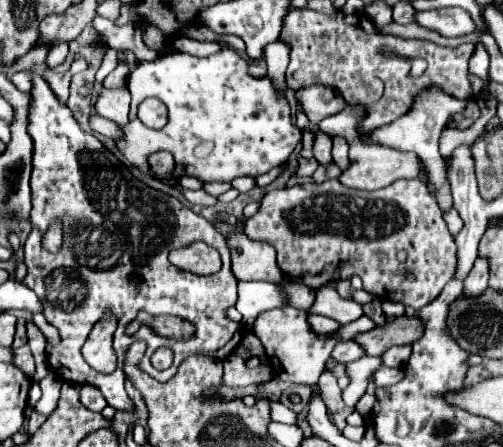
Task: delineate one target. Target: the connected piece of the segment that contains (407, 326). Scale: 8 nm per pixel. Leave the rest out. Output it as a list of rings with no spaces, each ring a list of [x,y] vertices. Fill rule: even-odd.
[[[401,316],[369,332],[361,332],[353,340],[365,350],[367,356],[381,356],[391,346],[413,344],[421,336],[421,330],[423,326],[419,316],[413,316],[413,318]]]

